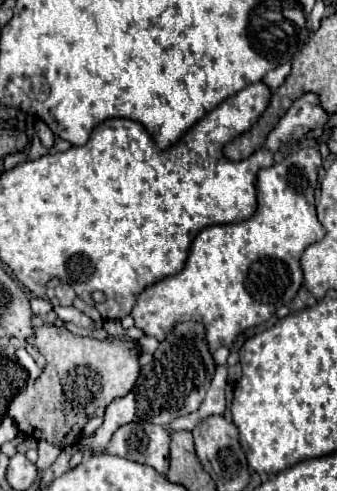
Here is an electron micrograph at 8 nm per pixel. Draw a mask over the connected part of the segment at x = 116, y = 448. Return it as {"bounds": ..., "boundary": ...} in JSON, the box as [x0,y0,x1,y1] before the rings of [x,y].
{"bounds":[107,423,169,475],"boundary":[[[127,423],[115,431],[107,453],[151,465],[165,475],[169,471],[169,433],[153,423]]]}

